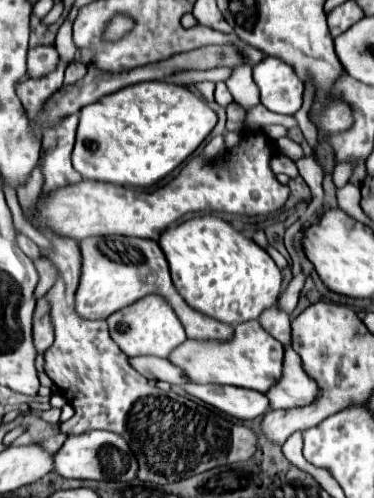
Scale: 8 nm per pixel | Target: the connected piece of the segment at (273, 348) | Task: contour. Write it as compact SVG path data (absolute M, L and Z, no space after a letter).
M248 321L234 329L234 339L226 343L218 341L192 341L186 339L168 357L174 365L184 369L192 383L216 383L254 389L266 393L270 385L276 385L282 377L284 347L278 343L258 321Z

